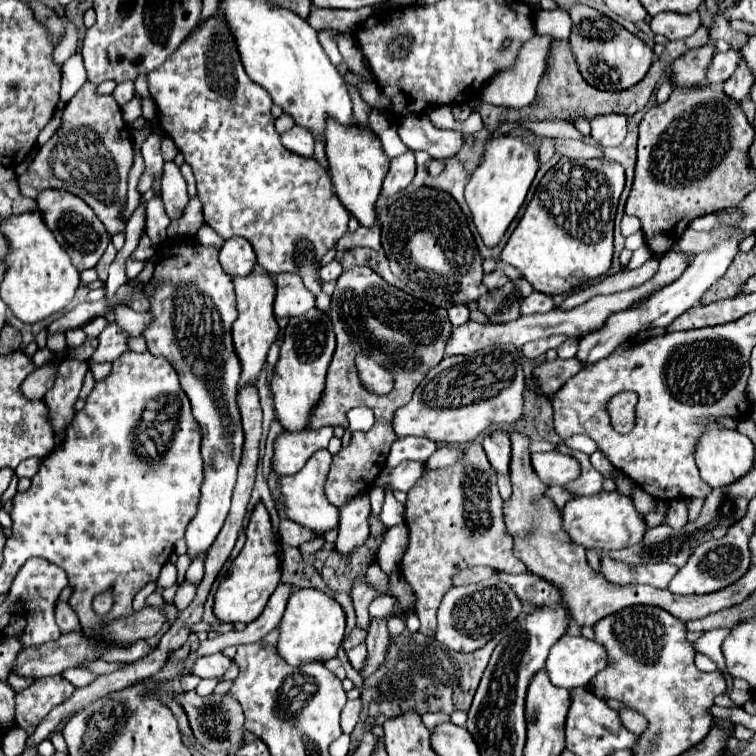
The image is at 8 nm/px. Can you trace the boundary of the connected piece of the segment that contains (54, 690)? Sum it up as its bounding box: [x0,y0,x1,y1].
[16,677,74,735]

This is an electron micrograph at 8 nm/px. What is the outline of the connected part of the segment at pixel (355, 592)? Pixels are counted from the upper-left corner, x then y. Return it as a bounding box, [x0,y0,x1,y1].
[352,577,378,627]

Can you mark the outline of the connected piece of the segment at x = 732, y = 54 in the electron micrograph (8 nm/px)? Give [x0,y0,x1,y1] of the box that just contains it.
[706,49,740,85]

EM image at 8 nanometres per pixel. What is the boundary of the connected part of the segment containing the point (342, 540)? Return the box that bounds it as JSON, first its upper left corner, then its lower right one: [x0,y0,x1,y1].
[336,493,370,555]

